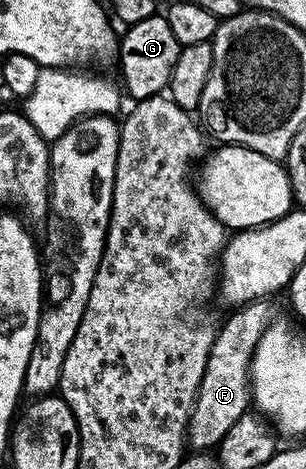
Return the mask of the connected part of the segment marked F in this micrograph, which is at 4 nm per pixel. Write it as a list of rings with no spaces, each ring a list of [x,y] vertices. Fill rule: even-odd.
[[[258,299],[234,308],[229,318],[220,322],[217,338],[209,352],[207,367],[203,371],[203,383],[199,383],[197,398],[193,404],[193,414],[189,416],[187,445],[193,451],[213,451],[221,440],[239,423],[243,414],[251,409],[251,382],[249,368],[253,362],[253,352],[275,313],[269,310],[270,302]]]

